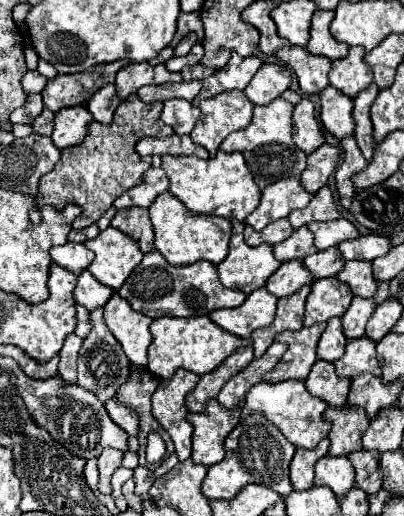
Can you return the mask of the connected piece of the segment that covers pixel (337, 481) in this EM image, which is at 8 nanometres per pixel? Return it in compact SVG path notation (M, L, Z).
M323 456L315 464L315 484L327 486L337 498L355 484L355 470L347 456Z

